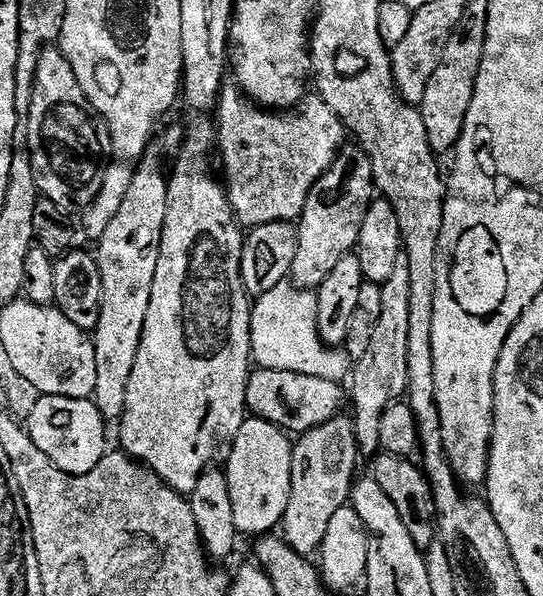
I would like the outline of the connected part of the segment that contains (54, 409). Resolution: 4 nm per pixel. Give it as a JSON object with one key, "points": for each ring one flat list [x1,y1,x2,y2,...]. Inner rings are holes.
{"points":[[42,395,30,411,28,430,32,441,52,462,69,475,83,475,102,460,107,454,107,420,102,418,98,407,89,399,73,399,63,395]]}

